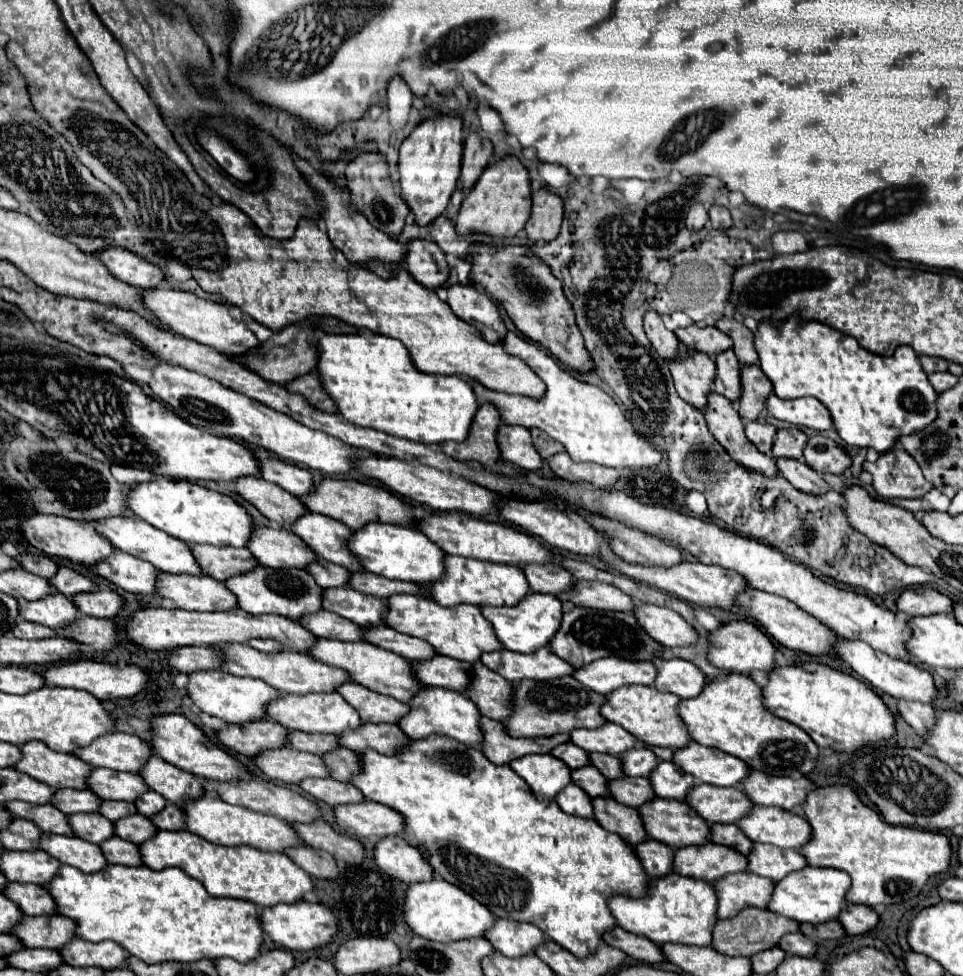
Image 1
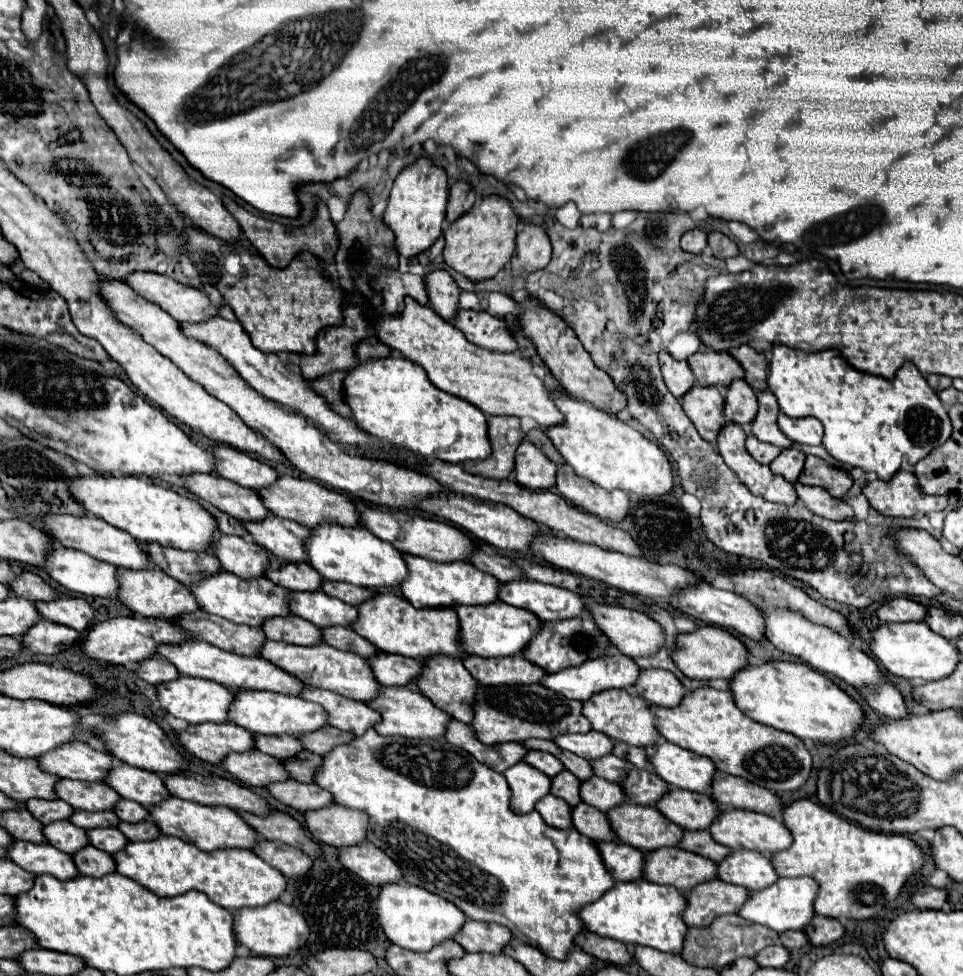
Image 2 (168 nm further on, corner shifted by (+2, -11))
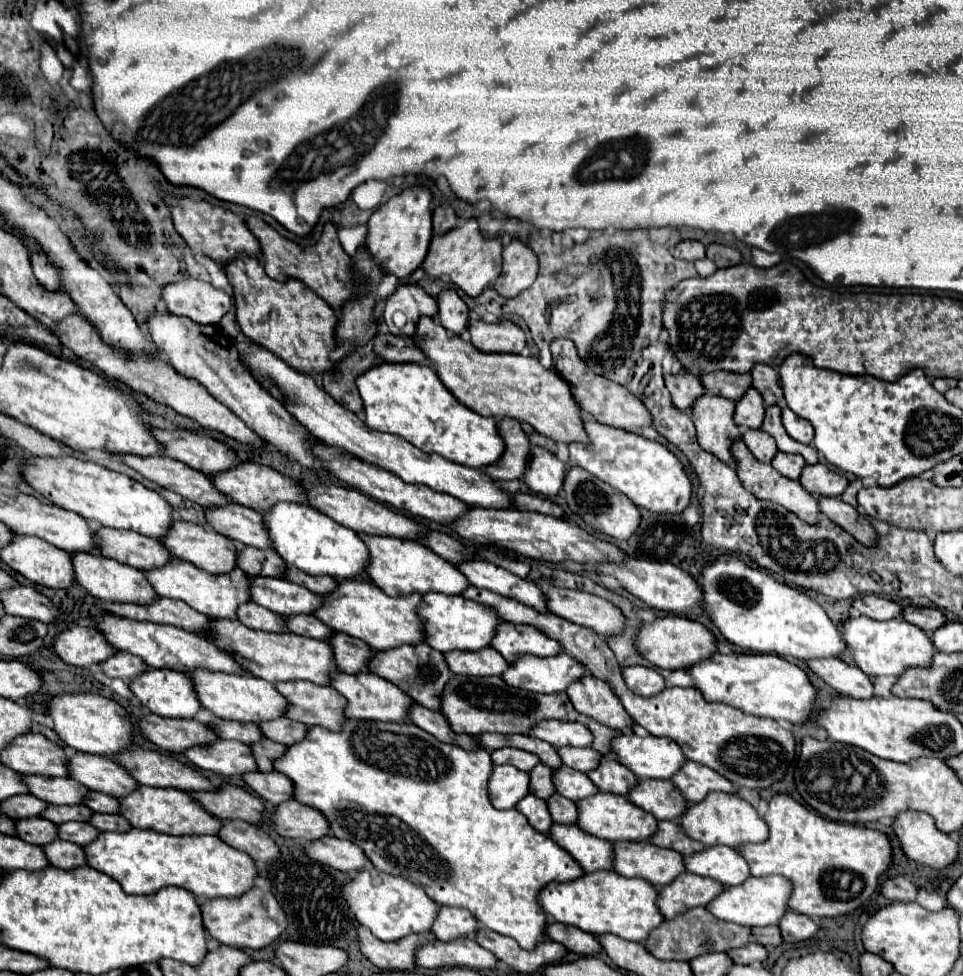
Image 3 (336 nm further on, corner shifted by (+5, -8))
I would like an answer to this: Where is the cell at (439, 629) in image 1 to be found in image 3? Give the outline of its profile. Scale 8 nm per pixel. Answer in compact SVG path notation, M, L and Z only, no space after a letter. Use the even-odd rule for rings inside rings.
M351 579L339 583L337 591L325 595L323 599L323 609L315 611L315 617L339 633L347 633L365 641L375 651L395 649L399 645L417 645L425 641L425 627L417 613L417 607L423 601L419 593L413 593L411 597L389 597L367 579Z

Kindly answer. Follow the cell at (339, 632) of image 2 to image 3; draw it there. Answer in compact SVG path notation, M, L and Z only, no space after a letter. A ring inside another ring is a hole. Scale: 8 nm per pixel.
M299 615L299 617L285 617L287 627L291 633L303 635L303 637L313 637L313 639L323 639L327 641L327 637L333 637L333 629L329 625L325 625L321 619L317 619L315 615Z

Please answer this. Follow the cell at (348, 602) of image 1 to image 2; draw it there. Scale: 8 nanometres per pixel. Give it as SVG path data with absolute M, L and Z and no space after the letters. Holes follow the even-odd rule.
M290 592L290 612L324 628L324 626L348 626L356 620L358 610L338 598L314 592Z

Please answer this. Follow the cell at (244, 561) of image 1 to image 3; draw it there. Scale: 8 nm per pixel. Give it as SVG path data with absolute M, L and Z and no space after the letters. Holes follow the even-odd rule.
M101 527L95 531L95 535L101 541L101 555L141 571L151 571L171 561L177 561L167 549L163 549L165 545L161 541L143 537L135 531Z

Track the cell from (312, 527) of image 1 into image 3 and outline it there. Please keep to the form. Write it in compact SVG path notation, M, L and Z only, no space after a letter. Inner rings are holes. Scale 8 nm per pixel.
M229 503L225 507L211 507L205 509L205 513L209 525L231 541L257 549L273 549L261 513L237 503Z

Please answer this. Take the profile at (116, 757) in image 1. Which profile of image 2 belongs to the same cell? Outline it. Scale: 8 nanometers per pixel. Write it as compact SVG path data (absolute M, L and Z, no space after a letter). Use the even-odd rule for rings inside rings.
M86 742L64 744L54 752L46 752L46 756L38 756L36 760L44 772L50 772L58 778L84 782L104 780L108 770L116 766L116 760L108 752L94 750Z

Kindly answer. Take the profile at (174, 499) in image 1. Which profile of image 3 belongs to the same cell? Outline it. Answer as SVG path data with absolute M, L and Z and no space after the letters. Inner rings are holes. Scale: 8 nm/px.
M29 457L23 467L23 477L27 477L27 483L51 503L75 511L87 521L97 521L103 527L131 529L147 537L163 539L175 523L173 505L169 505L169 501L165 501L157 491L89 461L79 461L75 457Z

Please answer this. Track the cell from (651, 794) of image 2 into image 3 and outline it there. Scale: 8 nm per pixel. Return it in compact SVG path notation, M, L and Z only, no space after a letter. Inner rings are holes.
M603 757L599 767L587 775L599 787L599 791L615 795L627 795L639 781L635 773L631 773L631 769L621 765L617 759L607 759L607 757Z

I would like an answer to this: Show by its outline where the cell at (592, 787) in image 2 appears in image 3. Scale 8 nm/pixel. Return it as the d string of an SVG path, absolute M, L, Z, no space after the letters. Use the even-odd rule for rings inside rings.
M571 767L555 769L553 779L555 779L555 789L559 791L559 795L563 795L575 803L581 799L587 799L599 791L599 789L595 789L593 781L589 781L589 777L585 773L579 773Z

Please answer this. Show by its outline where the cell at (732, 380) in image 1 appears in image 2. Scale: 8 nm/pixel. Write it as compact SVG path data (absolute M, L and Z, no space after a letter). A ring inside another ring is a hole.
M734 380L730 390L726 390L724 414L728 422L736 422L740 426L750 426L754 422L754 416L758 414L758 400L756 392L744 380Z

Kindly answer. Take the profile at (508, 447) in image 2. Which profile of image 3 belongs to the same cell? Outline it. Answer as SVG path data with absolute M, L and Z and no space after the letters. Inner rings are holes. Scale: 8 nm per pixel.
M501 419L497 423L497 433L505 443L505 451L497 463L487 465L481 471L493 477L493 481L521 479L529 457L529 447L531 447L527 435L523 433L519 421L515 419Z

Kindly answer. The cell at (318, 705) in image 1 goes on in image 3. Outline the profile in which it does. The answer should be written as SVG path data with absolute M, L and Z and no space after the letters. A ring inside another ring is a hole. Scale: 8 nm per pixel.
M207 669L193 671L195 691L205 709L213 711L223 721L239 721L239 723L265 723L277 717L285 717L287 701L269 681L251 677L251 675L229 675L229 673L213 673Z

